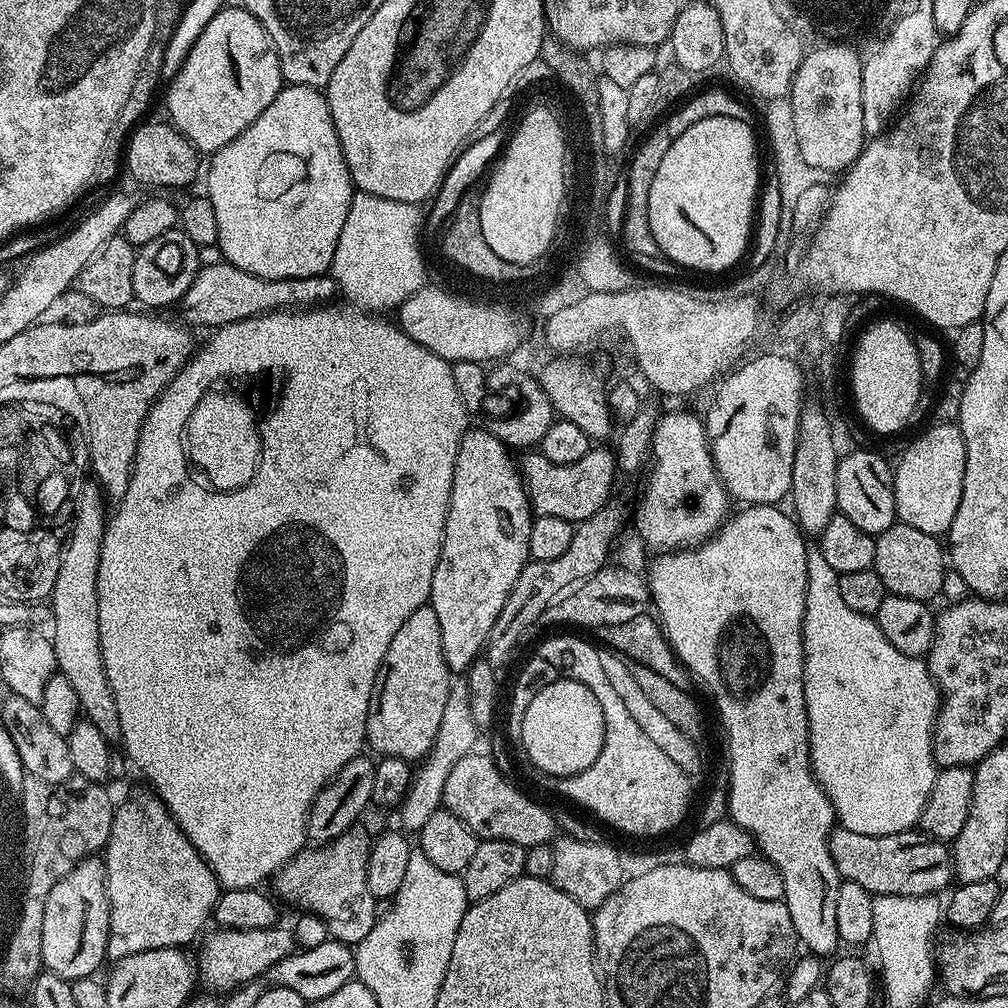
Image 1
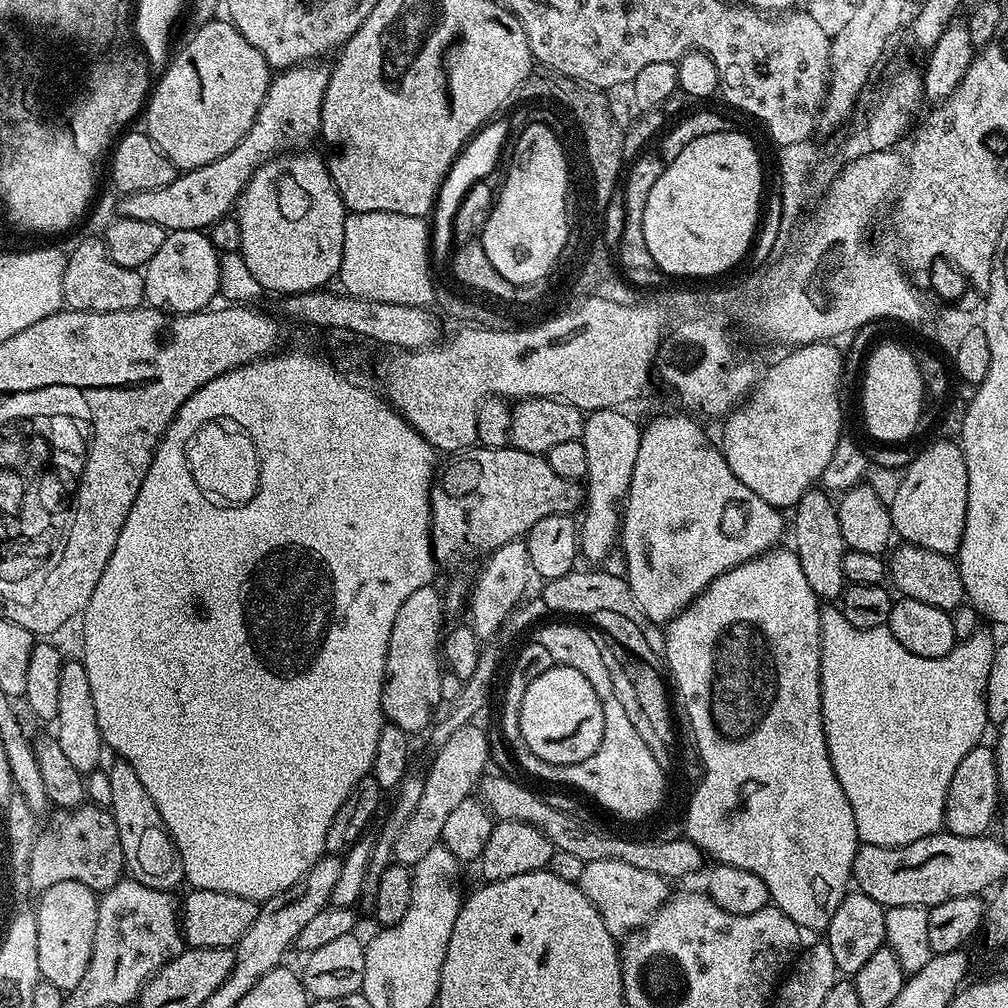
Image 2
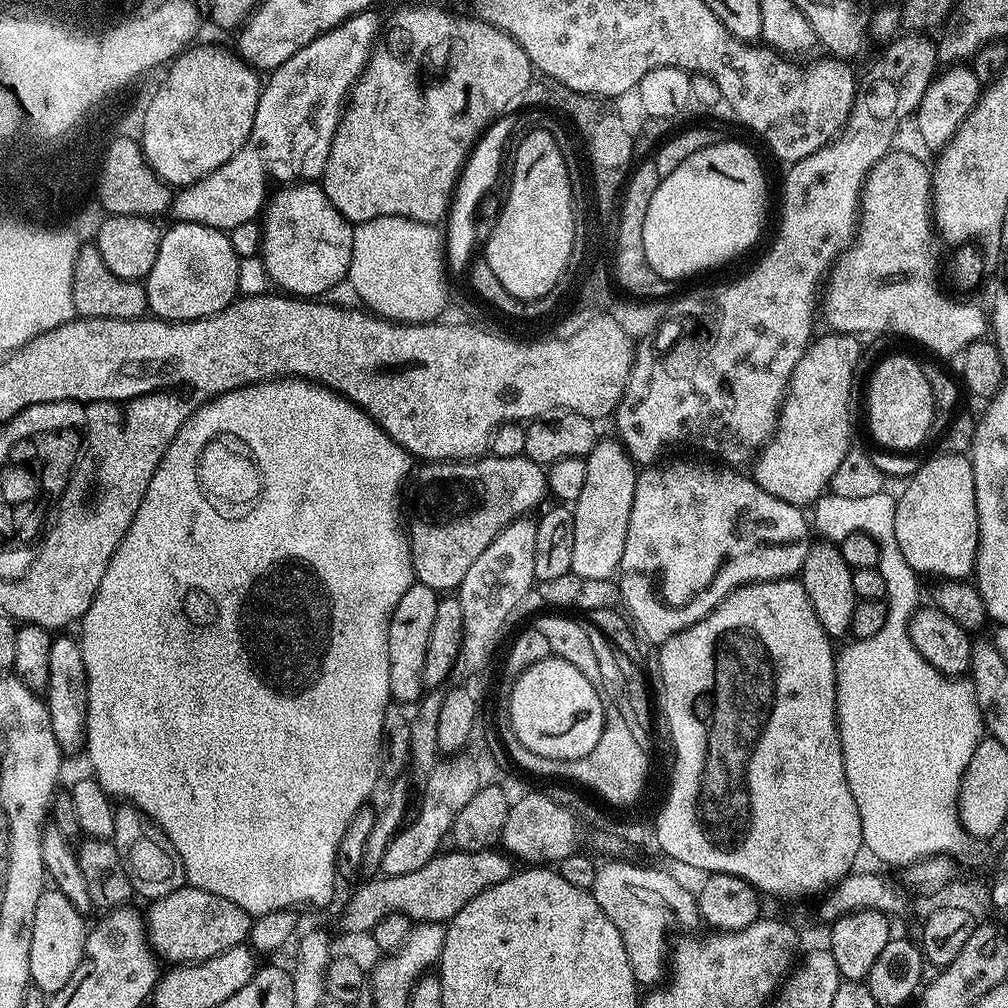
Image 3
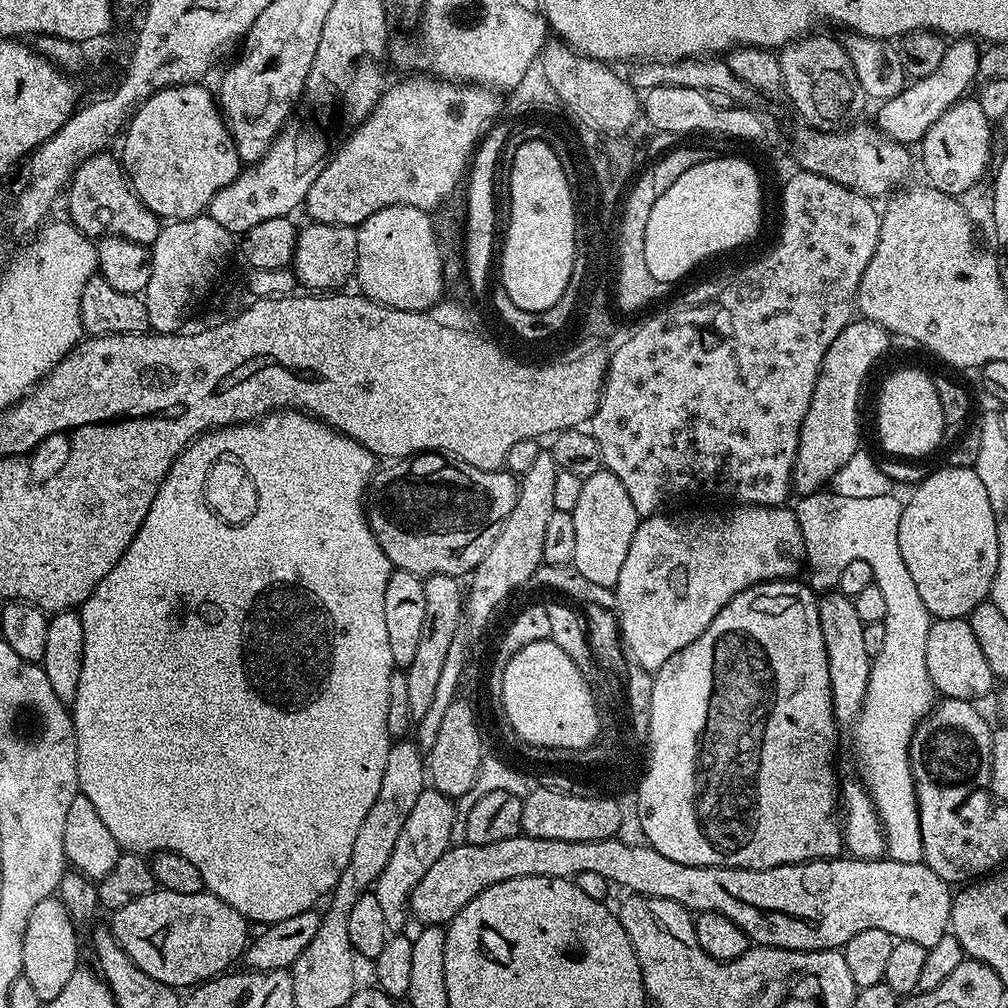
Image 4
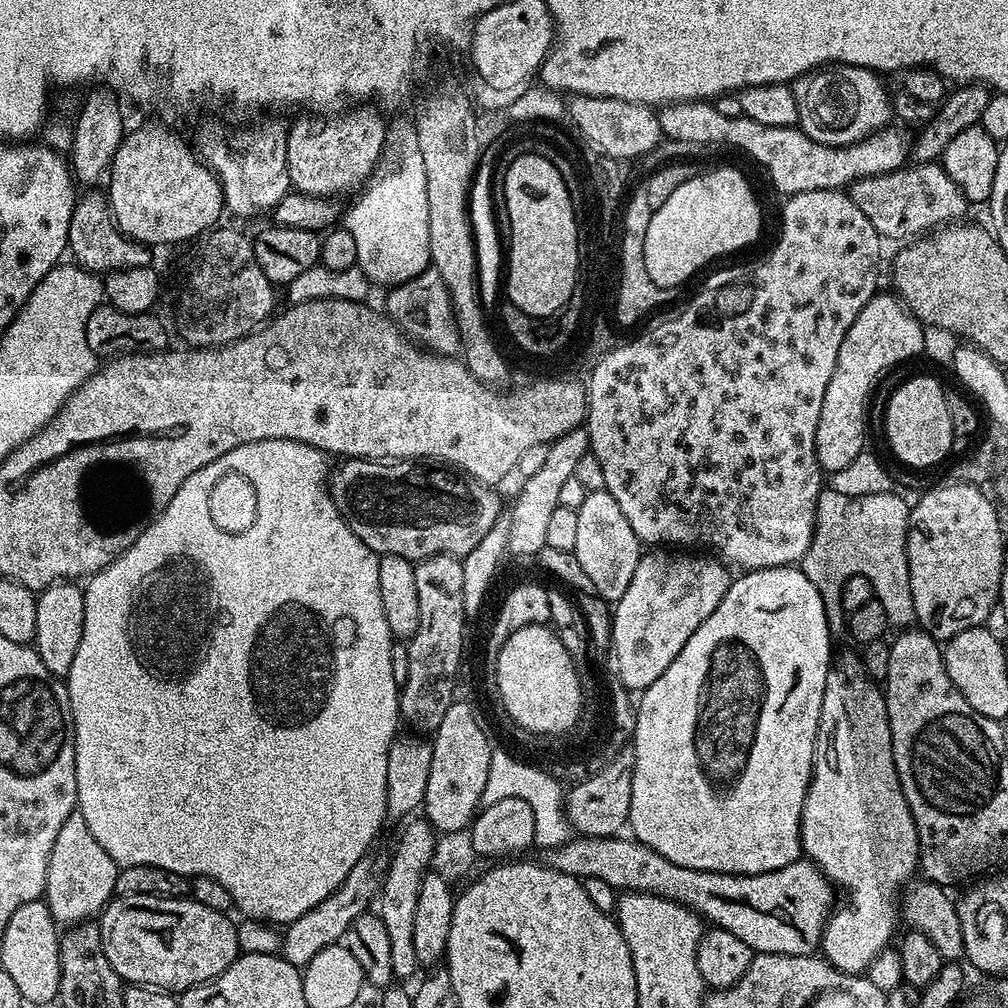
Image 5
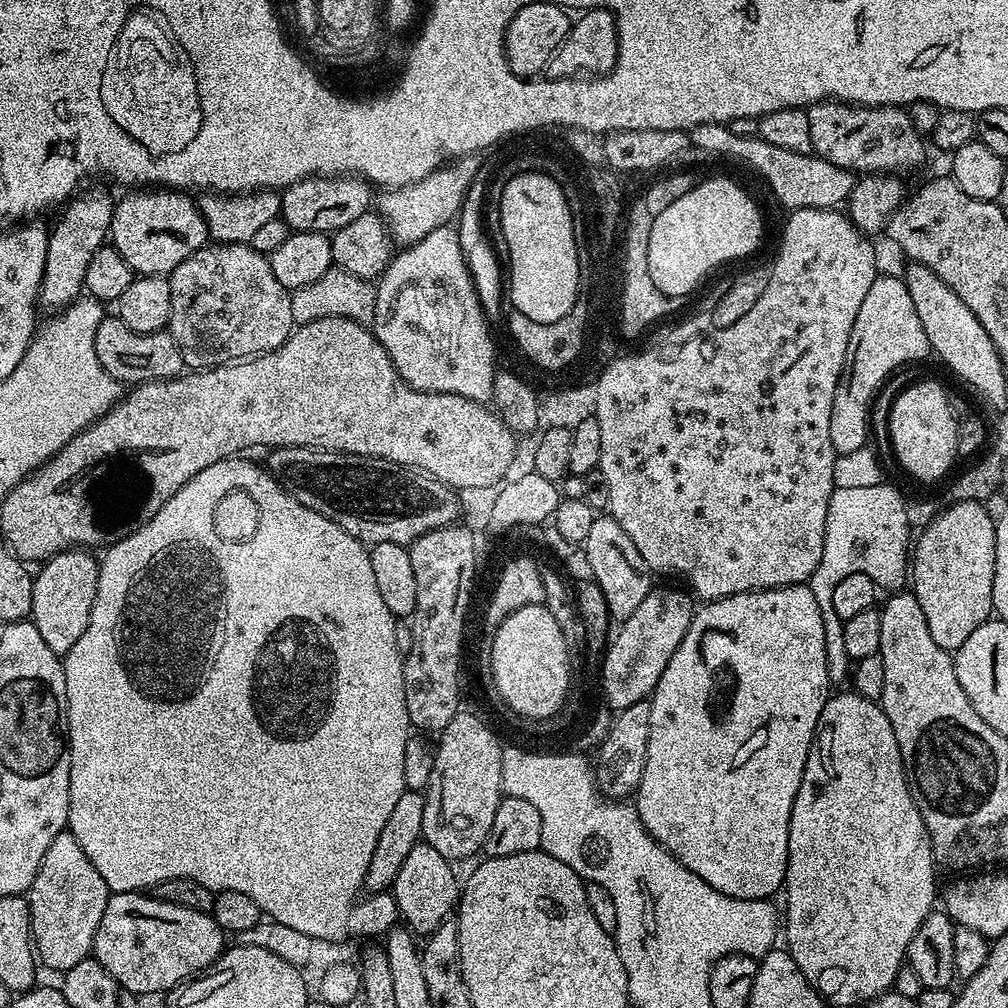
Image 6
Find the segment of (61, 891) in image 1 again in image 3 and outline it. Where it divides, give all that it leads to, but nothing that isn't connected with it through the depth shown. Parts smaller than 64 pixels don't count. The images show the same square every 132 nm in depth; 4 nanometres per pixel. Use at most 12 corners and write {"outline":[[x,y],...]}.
{"outline":[[45,890],[30,934],[31,984],[62,990],[89,929],[66,894]]}

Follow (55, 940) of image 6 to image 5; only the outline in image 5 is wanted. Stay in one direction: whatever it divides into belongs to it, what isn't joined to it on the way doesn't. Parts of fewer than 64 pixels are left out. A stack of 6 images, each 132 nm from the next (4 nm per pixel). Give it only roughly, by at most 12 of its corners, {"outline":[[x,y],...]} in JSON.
{"outline":[[79,810],[54,838],[43,899],[57,925],[99,917],[118,866]]}

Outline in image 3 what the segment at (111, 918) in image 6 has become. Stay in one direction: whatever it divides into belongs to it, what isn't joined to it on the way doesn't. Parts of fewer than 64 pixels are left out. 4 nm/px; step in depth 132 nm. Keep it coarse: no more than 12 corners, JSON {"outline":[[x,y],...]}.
{"outline":[[185,886],[147,905],[146,935],[169,965],[249,939],[253,917]]}

